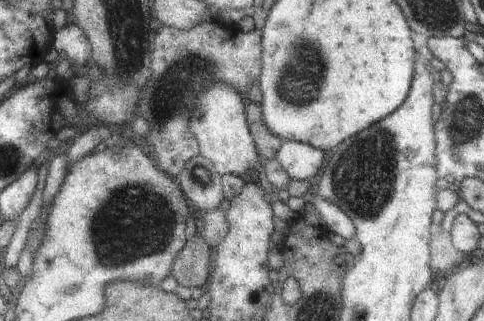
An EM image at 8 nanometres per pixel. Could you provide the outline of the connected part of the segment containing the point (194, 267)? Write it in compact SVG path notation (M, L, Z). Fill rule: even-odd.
M194 236L177 254L171 276L187 288L193 289L196 286L205 288L210 272L210 249L211 246L203 240L202 236Z

